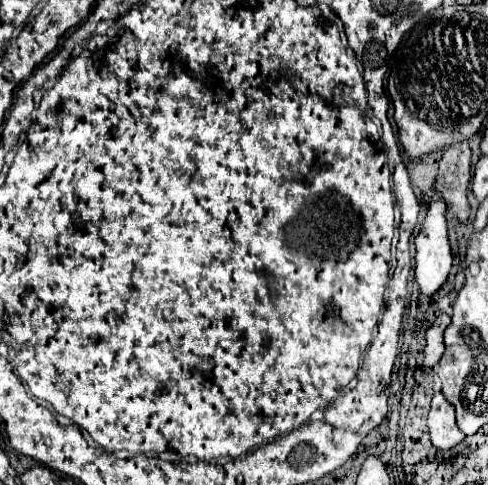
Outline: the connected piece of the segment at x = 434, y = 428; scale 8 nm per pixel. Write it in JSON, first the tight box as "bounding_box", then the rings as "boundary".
{"bounding_box":[429,393,465,451],"boundary":[[[435,393],[431,401],[429,433],[431,433],[431,443],[443,451],[459,445],[465,439],[465,435],[457,429],[453,405],[449,405],[441,393]]]}

